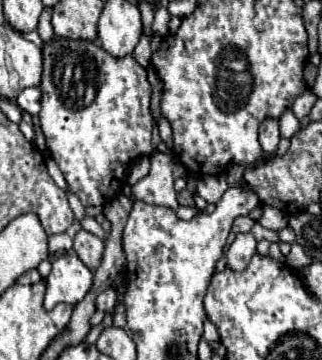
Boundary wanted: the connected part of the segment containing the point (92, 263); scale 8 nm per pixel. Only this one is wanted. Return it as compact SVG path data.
M81 229L77 235L75 235L75 245L73 245L73 249L75 249L75 253L77 253L77 257L91 269L91 271L95 271L97 267L99 267L99 263L101 263L101 257L103 257L103 241L99 239L99 237L95 237L93 233L89 233L89 231L85 231L85 229Z

